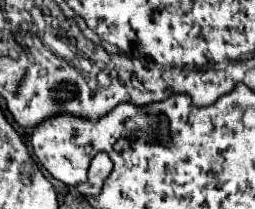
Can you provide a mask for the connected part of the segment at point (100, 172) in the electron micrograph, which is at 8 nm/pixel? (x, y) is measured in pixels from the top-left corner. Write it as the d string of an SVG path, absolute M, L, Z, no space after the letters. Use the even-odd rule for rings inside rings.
M99 152L99 154L93 158L93 166L91 166L91 172L93 172L93 178L89 178L91 186L101 188L101 186L103 186L103 180L111 174L111 170L113 170L113 162L111 162L111 158L107 156L107 152Z

